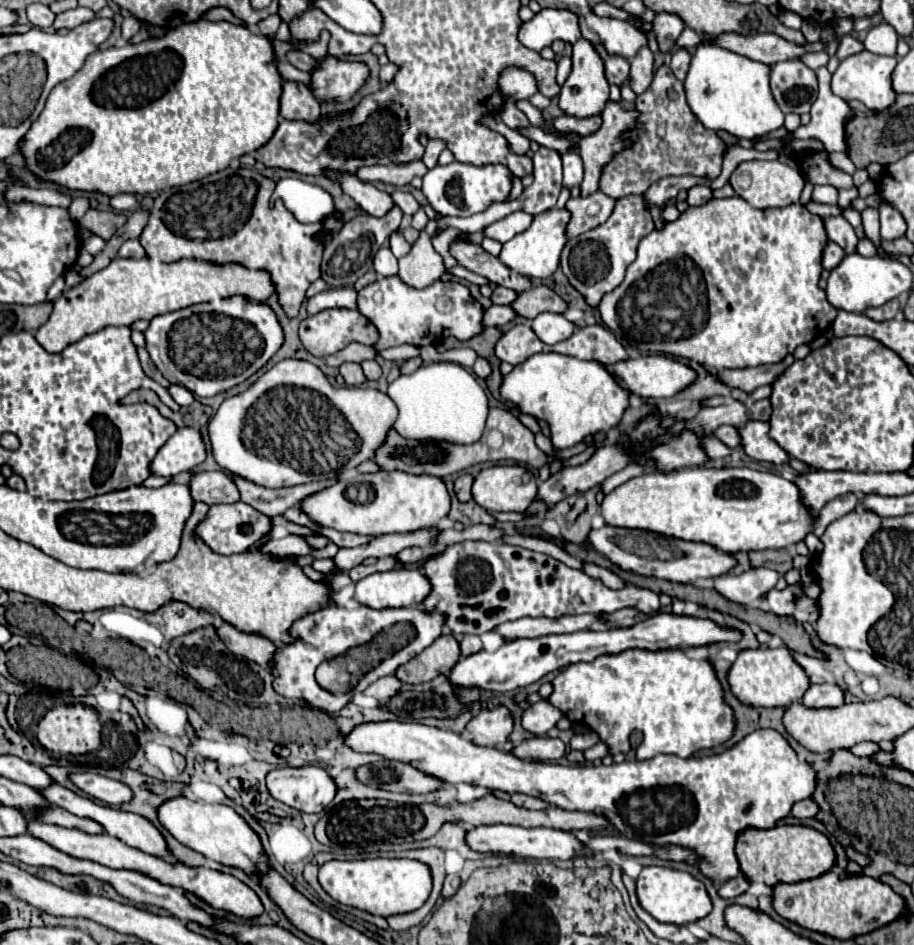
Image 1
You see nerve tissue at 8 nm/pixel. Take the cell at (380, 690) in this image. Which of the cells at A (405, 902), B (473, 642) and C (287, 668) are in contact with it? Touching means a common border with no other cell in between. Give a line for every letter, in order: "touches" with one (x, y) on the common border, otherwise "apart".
A: apart
B: apart
C: touches (378, 678)

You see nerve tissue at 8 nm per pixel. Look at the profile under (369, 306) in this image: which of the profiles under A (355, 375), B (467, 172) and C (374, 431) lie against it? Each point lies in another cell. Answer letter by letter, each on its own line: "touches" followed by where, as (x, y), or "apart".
A: apart
B: apart
C: apart

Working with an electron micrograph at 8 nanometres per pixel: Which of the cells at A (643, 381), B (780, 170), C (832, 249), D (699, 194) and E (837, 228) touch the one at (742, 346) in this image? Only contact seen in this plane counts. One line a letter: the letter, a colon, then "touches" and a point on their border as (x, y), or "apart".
A: touches (654, 353)
B: touches (765, 208)
C: touches (822, 253)
D: touches (701, 204)
E: touches (825, 229)

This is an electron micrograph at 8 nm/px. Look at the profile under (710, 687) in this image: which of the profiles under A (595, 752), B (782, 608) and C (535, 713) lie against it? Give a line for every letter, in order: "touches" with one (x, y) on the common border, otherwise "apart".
A: touches (606, 746)
B: apart
C: touches (555, 707)

